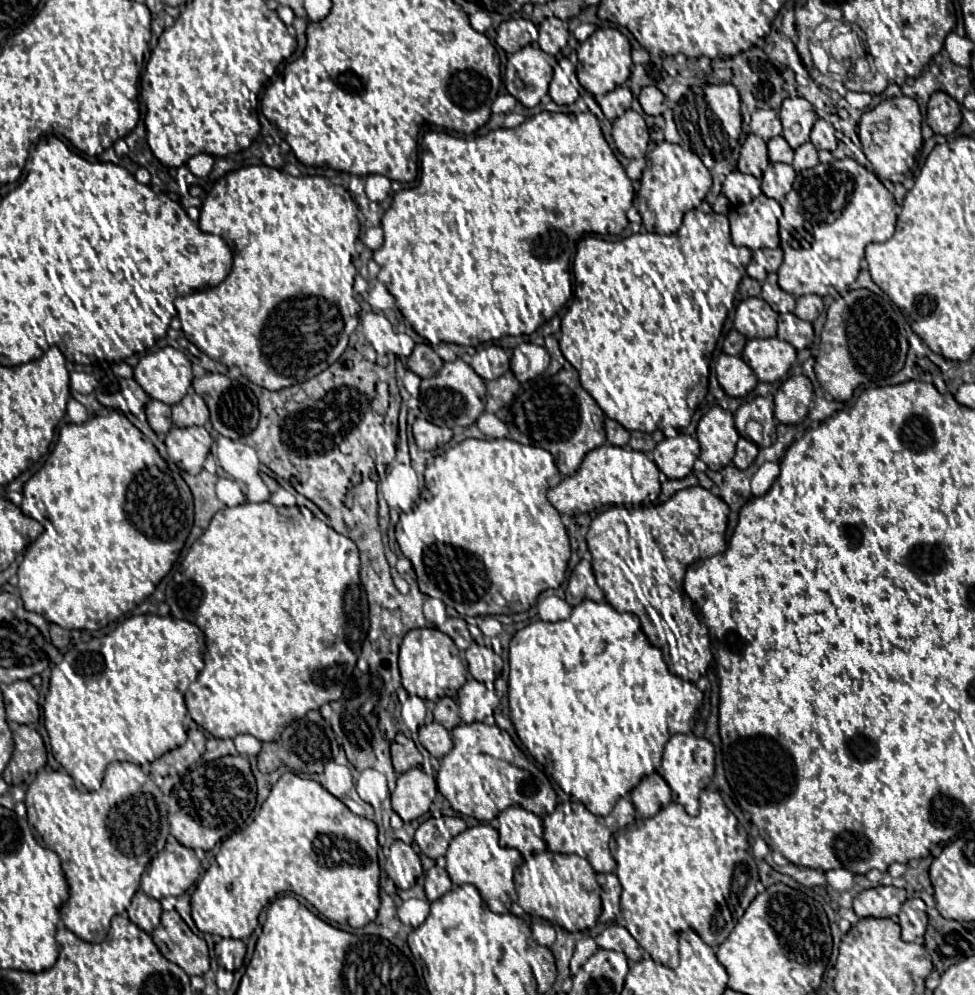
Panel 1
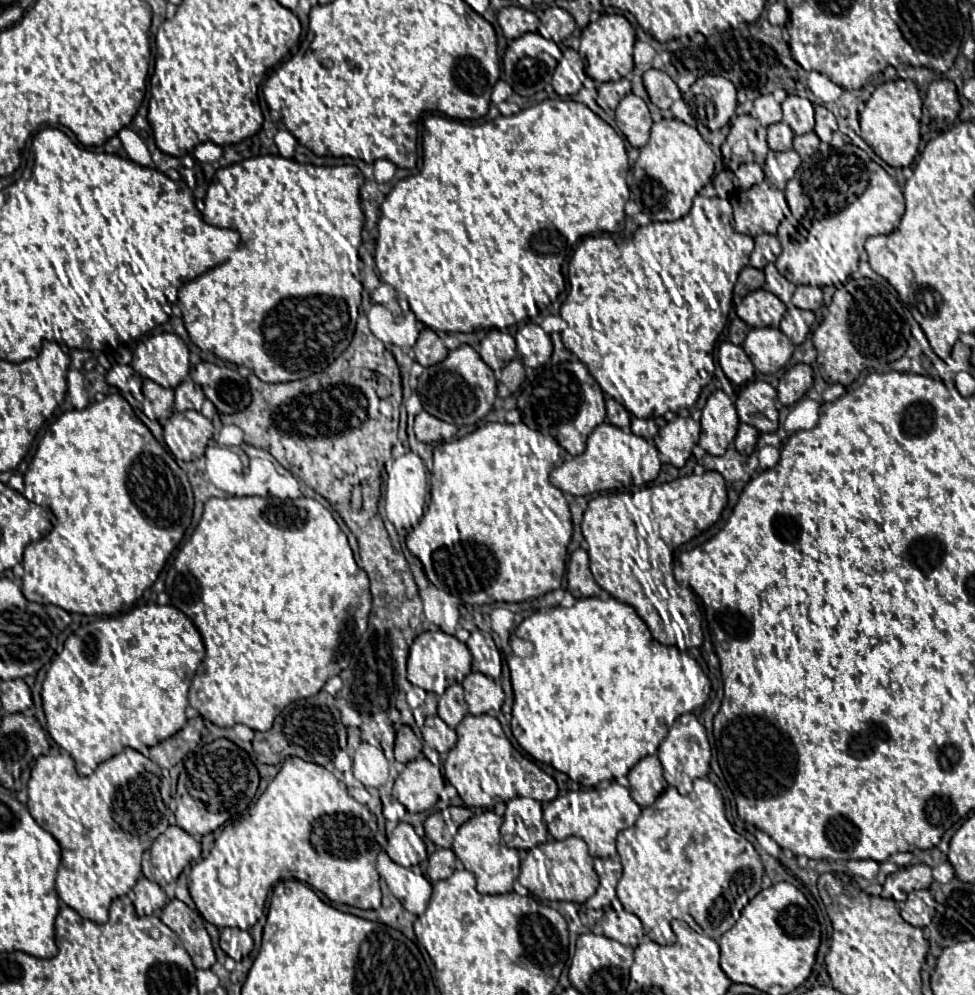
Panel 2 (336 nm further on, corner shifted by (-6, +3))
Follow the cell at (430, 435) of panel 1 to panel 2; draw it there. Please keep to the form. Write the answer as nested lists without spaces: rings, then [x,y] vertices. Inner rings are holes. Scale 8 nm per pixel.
[[[422,411],[416,415],[416,421],[414,421],[414,433],[416,433],[416,439],[418,441],[424,441],[424,443],[438,443],[438,441],[450,441],[456,433],[456,425],[450,425],[450,423],[444,423],[436,417],[432,417],[430,413]]]

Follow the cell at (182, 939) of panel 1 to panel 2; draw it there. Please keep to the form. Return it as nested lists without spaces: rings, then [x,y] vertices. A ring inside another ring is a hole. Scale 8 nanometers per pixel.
[[[172,899],[162,909],[160,919],[178,935],[196,969],[210,969],[216,963],[216,955],[212,949],[212,941],[204,929],[204,921],[188,905]]]

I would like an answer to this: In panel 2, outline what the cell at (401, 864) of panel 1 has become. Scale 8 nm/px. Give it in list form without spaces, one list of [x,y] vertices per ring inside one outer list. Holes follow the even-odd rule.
[[[400,823],[392,831],[392,835],[388,837],[386,853],[394,863],[398,863],[402,867],[412,867],[412,865],[426,861],[426,845],[416,835],[416,831],[410,823]]]

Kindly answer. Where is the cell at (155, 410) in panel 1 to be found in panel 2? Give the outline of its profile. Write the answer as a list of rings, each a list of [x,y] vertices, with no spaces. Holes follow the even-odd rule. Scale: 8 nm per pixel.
[[[145,379],[142,385],[144,397],[152,401],[154,413],[160,421],[168,419],[172,415],[174,405],[174,393],[172,389],[166,389],[150,379]]]

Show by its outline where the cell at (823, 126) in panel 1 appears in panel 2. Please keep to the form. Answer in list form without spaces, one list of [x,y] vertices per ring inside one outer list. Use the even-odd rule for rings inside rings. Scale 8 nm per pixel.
[[[816,105],[816,127],[814,127],[814,133],[820,137],[820,141],[826,141],[830,143],[832,139],[832,133],[836,131],[836,117],[822,105]]]

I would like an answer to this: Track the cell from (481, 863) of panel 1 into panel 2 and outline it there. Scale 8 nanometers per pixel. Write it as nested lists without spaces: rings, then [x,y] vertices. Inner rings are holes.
[[[484,811],[468,819],[454,837],[452,851],[462,861],[462,865],[476,875],[478,893],[488,893],[488,895],[508,893],[512,891],[512,883],[518,879],[518,873],[520,873],[518,851],[502,843],[500,825],[502,825],[502,817],[498,817],[494,811]]]

